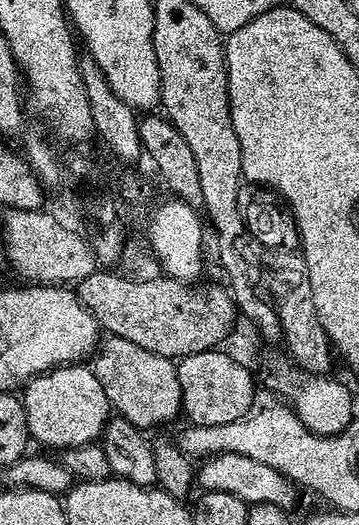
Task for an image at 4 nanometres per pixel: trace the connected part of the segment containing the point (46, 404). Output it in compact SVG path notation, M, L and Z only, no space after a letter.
M87 364L56 366L26 383L21 394L27 433L43 446L52 446L55 452L84 446L102 435L109 415L109 400L97 381L94 369Z

